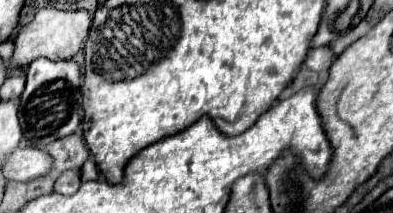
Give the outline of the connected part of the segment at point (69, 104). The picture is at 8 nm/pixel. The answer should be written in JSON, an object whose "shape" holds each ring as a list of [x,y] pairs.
{"shape":[[[36,58],[34,62],[30,62],[26,90],[18,106],[18,118],[24,138],[30,138],[30,142],[40,142],[40,146],[46,146],[58,140],[60,136],[70,136],[82,122],[82,92],[78,86],[82,82],[82,68],[72,60],[54,62],[50,58]]]}

